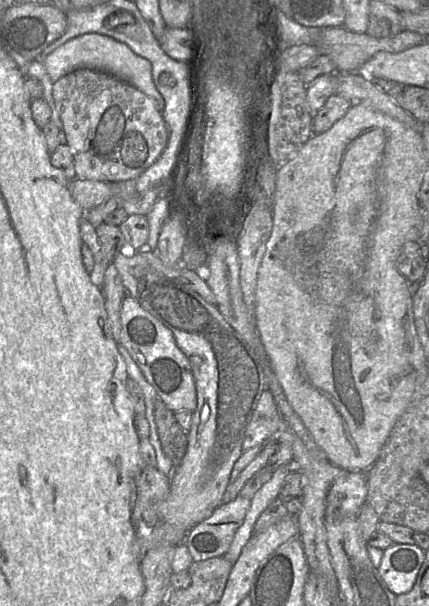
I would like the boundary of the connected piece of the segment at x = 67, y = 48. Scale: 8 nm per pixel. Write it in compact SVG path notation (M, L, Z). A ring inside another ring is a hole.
M86 33L69 39L47 55L42 62L54 83L60 77L80 68L108 72L133 85L153 100L156 108L162 112L164 99L158 92L152 79L152 65L147 59L135 54L126 44L99 33Z

